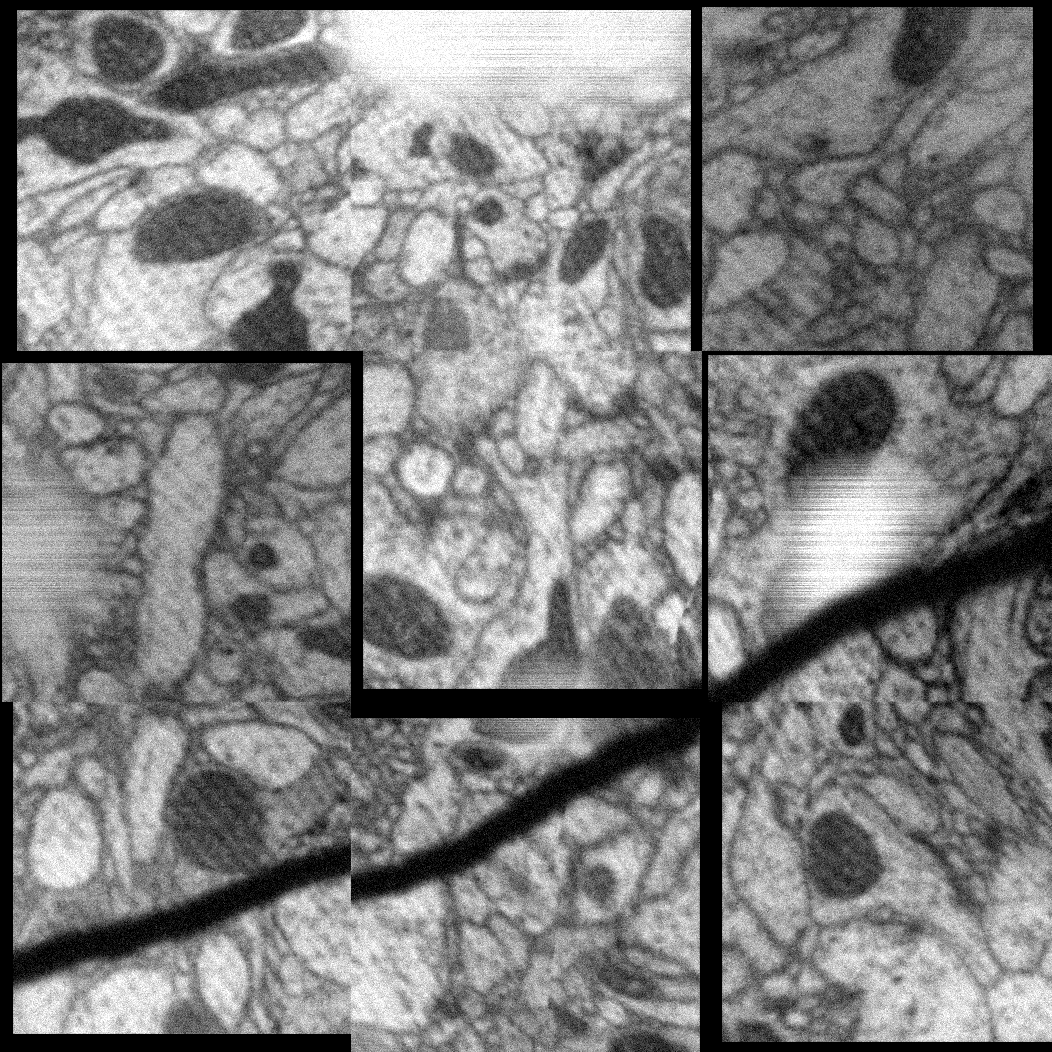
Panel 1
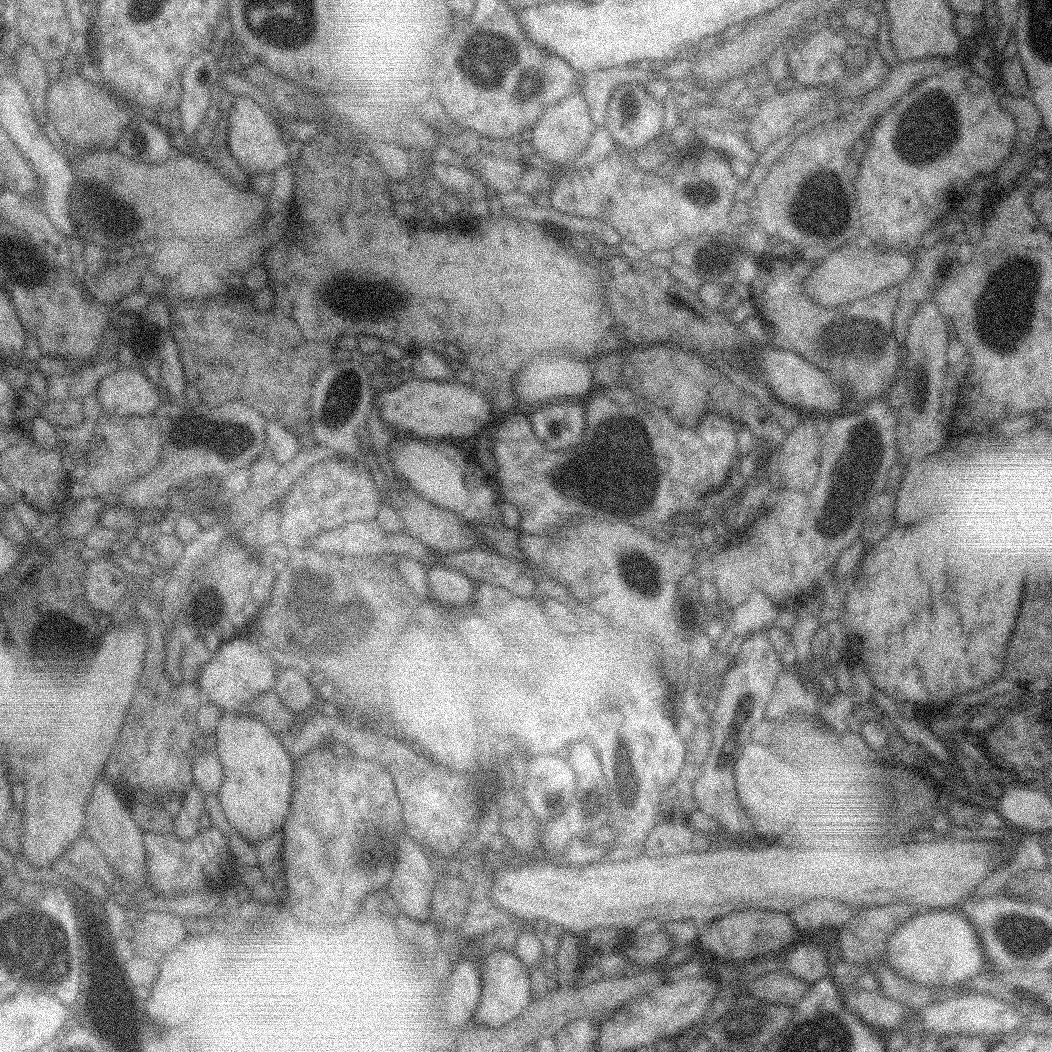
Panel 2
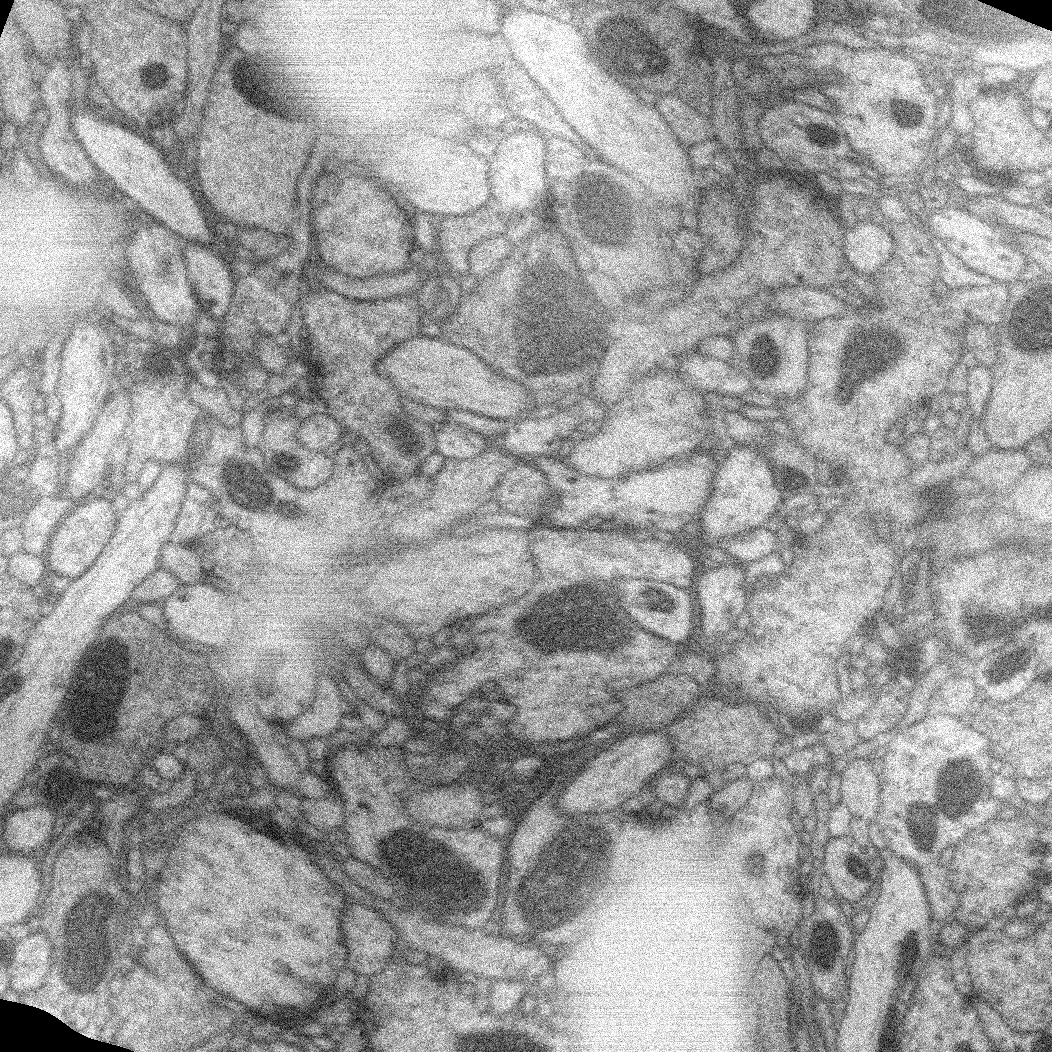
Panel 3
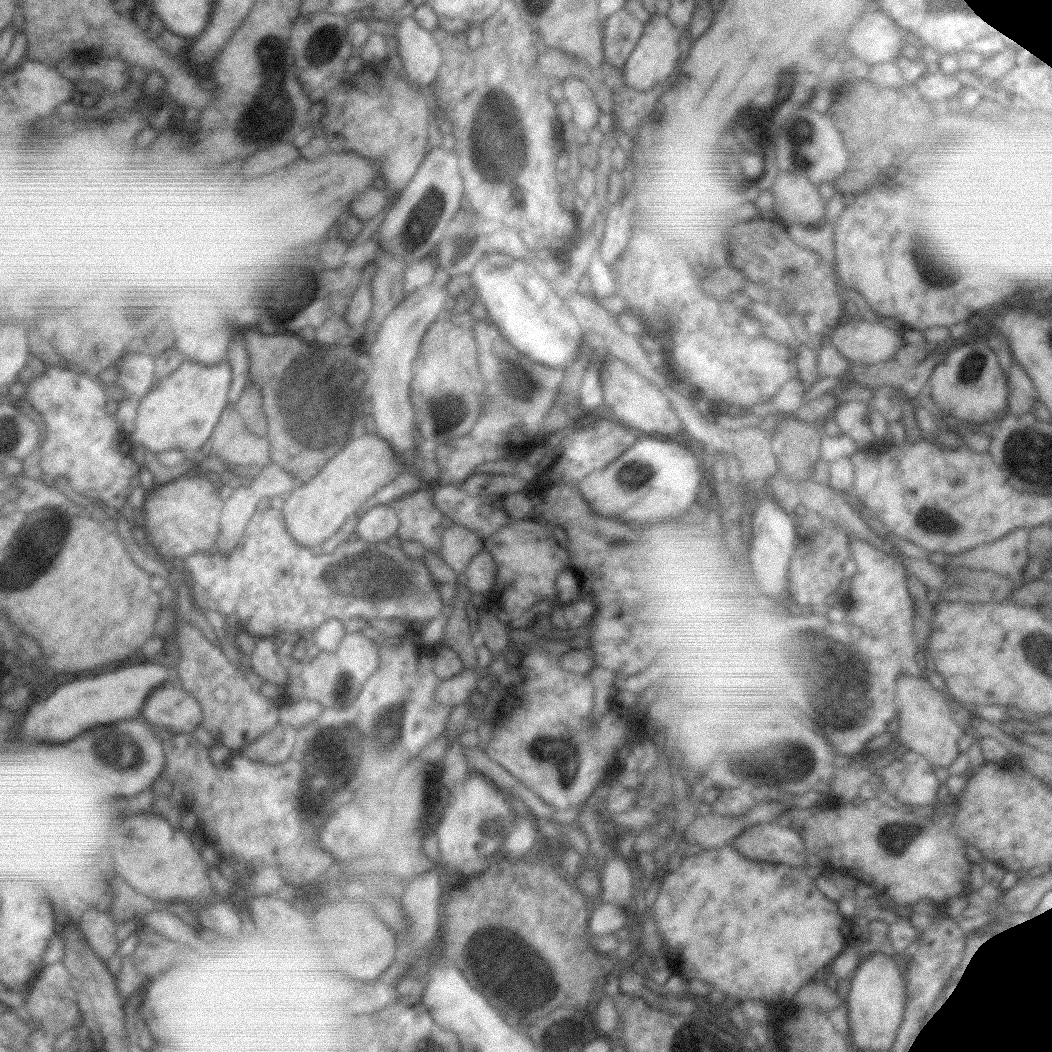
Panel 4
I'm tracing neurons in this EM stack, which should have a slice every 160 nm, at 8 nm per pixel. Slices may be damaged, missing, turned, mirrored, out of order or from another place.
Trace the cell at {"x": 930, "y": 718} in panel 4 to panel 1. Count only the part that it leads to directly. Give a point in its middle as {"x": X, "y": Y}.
{"x": 767, "y": 862}

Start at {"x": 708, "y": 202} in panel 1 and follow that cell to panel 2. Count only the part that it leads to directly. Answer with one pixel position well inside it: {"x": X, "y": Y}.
{"x": 124, "y": 392}

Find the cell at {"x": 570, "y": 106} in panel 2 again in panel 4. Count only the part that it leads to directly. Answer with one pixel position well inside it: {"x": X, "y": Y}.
{"x": 857, "y": 341}

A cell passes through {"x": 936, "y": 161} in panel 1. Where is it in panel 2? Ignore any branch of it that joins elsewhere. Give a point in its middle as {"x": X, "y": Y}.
{"x": 6, "y": 98}

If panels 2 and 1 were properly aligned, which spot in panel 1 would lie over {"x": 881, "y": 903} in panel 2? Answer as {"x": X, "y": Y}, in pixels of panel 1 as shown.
{"x": 115, "y": 798}

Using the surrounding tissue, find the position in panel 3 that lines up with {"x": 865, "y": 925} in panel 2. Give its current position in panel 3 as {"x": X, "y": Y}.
{"x": 14, "y": 624}

